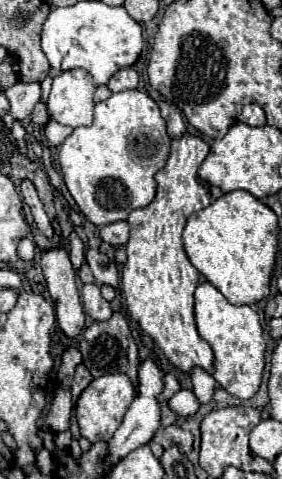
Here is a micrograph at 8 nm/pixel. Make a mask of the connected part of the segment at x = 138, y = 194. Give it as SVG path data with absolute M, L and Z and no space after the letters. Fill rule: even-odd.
M120 91L120 93L112 93L112 97L108 97L106 101L96 103L94 123L90 127L86 127L86 129L76 127L70 133L70 137L64 139L64 143L60 145L60 153L58 153L62 179L64 179L70 195L74 197L76 205L80 207L80 211L86 215L86 219L90 223L102 227L102 225L108 225L108 223L124 221L124 219L128 219L130 211L146 207L154 199L154 195L156 195L154 173L160 169L160 161L154 161L154 155L152 155L152 143L154 143L152 133L158 137L158 147L162 147L162 161L166 161L168 153L170 153L170 137L166 133L166 123L160 115L156 101L150 99L142 91ZM142 125L146 127L146 131L144 131L146 135L144 135L144 139L138 139L140 145L134 145L134 149L142 147L140 153L134 153L134 155L142 157L142 159L138 159L130 151L130 139L128 137L136 127L142 127Z

